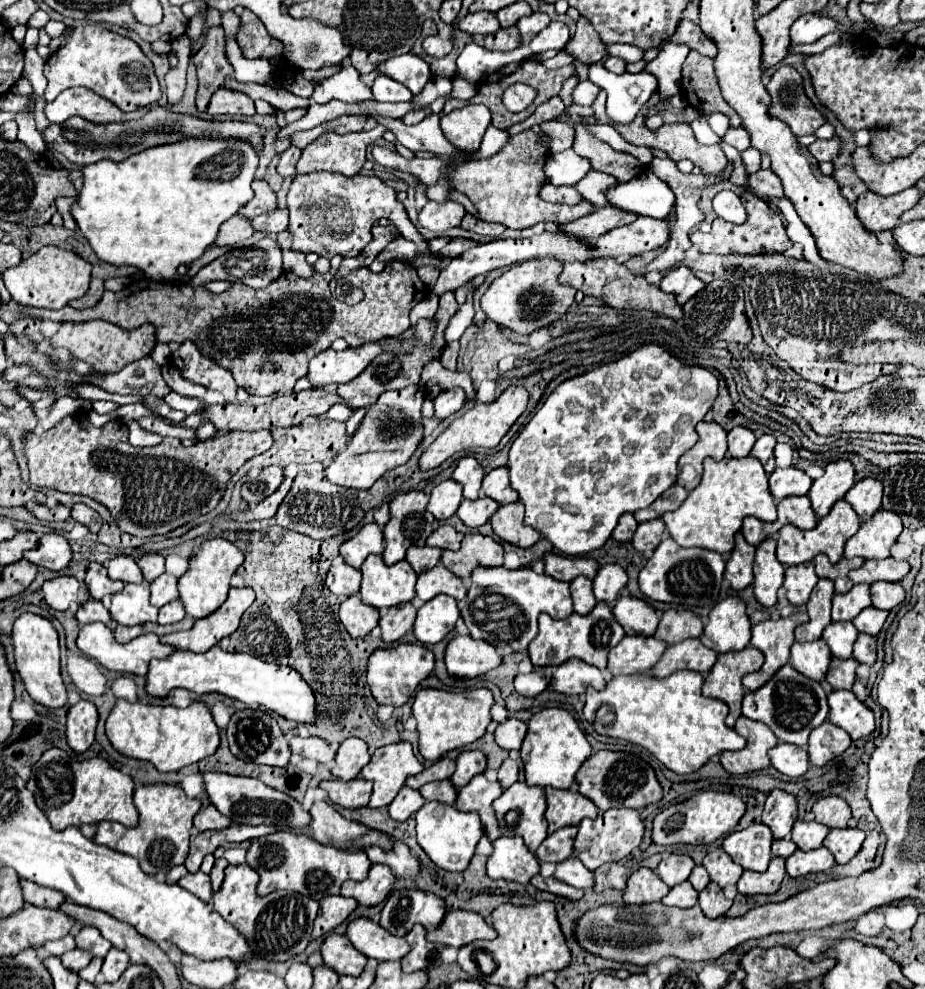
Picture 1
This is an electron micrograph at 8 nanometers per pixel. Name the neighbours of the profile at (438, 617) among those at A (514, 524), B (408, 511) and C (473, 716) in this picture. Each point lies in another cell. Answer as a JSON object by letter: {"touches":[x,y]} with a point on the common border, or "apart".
{"A":"apart","B":"apart","C":"apart"}

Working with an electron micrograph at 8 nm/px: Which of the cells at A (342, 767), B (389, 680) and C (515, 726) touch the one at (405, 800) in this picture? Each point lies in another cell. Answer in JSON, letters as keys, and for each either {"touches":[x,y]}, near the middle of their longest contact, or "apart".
{"A":"apart","B":"apart","C":"apart"}

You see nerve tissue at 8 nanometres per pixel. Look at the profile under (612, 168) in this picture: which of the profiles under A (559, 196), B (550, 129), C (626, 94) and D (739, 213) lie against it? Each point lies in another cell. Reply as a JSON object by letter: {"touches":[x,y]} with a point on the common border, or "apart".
{"A":"apart","B":{"touches":[574,137]},"C":"apart","D":"apart"}

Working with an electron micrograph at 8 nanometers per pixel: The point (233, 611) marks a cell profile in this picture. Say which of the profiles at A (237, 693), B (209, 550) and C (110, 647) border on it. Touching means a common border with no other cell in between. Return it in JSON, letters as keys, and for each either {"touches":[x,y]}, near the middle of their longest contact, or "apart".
{"A":{"touches":[195,652]},"B":{"touches":[218,608]},"C":{"touches":[167,644]}}

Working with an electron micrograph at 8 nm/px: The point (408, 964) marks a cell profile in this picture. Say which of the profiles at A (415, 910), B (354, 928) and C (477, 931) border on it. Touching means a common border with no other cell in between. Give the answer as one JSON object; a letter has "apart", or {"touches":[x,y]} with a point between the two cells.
{"A":{"touches":[416,924]},"B":{"touches":[409,946]},"C":{"touches":[433,941]}}

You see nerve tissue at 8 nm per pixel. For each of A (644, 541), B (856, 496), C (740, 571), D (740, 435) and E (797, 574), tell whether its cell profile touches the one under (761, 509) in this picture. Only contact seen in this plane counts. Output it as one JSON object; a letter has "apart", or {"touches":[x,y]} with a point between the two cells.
{"A":{"touches":[664,525]},"B":"apart","C":{"touches":[734,542]},"D":{"touches":[737,458]},"E":"apart"}

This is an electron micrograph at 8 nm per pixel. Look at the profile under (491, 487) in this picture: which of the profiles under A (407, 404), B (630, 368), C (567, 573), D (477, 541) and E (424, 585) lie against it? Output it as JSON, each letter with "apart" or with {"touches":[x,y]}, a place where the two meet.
{"A":"apart","B":{"touches":[511,485]},"C":"apart","D":"apart","E":"apart"}

